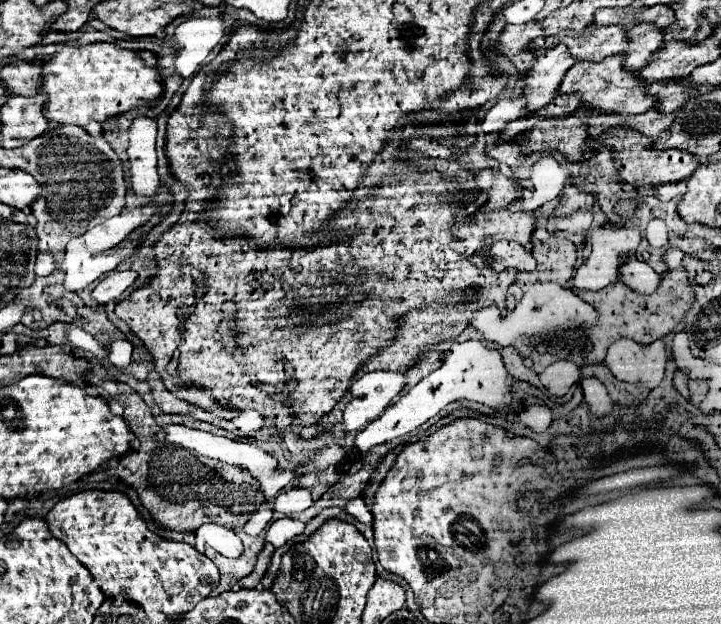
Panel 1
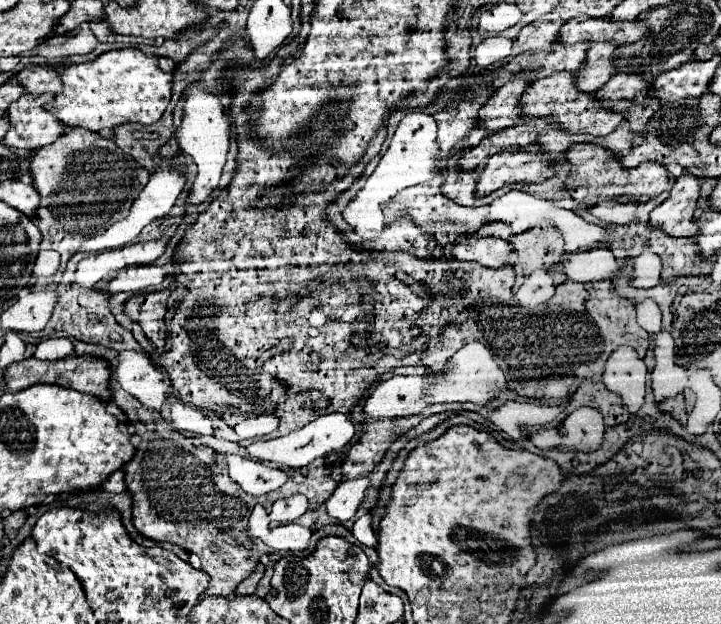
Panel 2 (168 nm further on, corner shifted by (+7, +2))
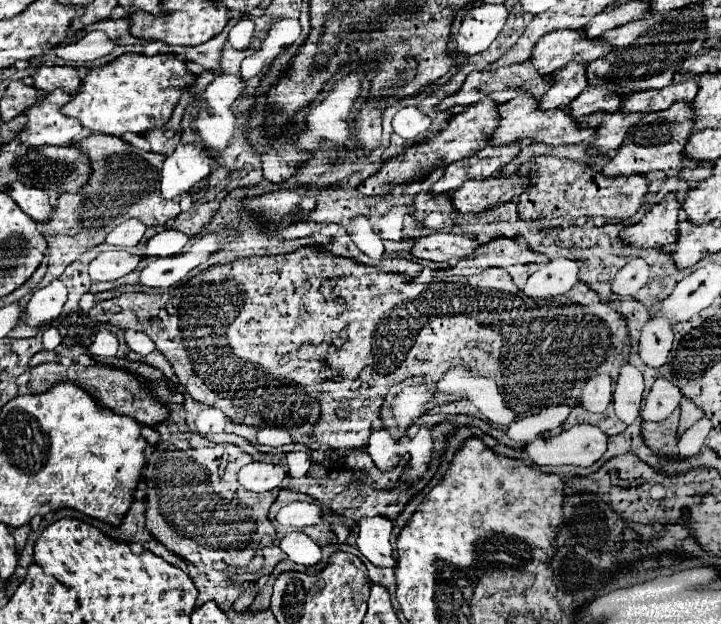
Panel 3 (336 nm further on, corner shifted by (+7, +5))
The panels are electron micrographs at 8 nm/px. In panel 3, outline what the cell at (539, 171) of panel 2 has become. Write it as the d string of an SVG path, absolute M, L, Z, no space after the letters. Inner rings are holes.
M498 174L484 180L464 182L452 194L452 206L460 214L482 214L488 208L500 206L512 198L520 196L520 180L516 174L500 178Z

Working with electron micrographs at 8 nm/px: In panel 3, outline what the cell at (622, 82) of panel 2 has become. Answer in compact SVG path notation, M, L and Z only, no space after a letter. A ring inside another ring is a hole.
M588 86L578 98L574 98L566 110L574 114L574 118L588 116L594 112L618 112L622 98L618 94L610 94L606 86Z

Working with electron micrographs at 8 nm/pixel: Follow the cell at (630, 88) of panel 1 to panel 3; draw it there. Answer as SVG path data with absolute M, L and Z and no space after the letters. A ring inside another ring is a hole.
M518 94L516 98L512 98L506 104L498 106L498 116L500 116L500 124L494 128L494 132L490 134L490 142L494 146L504 146L504 144L512 144L512 142L520 142L522 138L532 138L532 142L538 144L546 144L546 146L562 146L562 144L590 144L594 138L594 130L592 128L578 128L576 120L568 114L566 108L556 108L556 110L542 110L538 108L538 100L532 98L530 94Z

